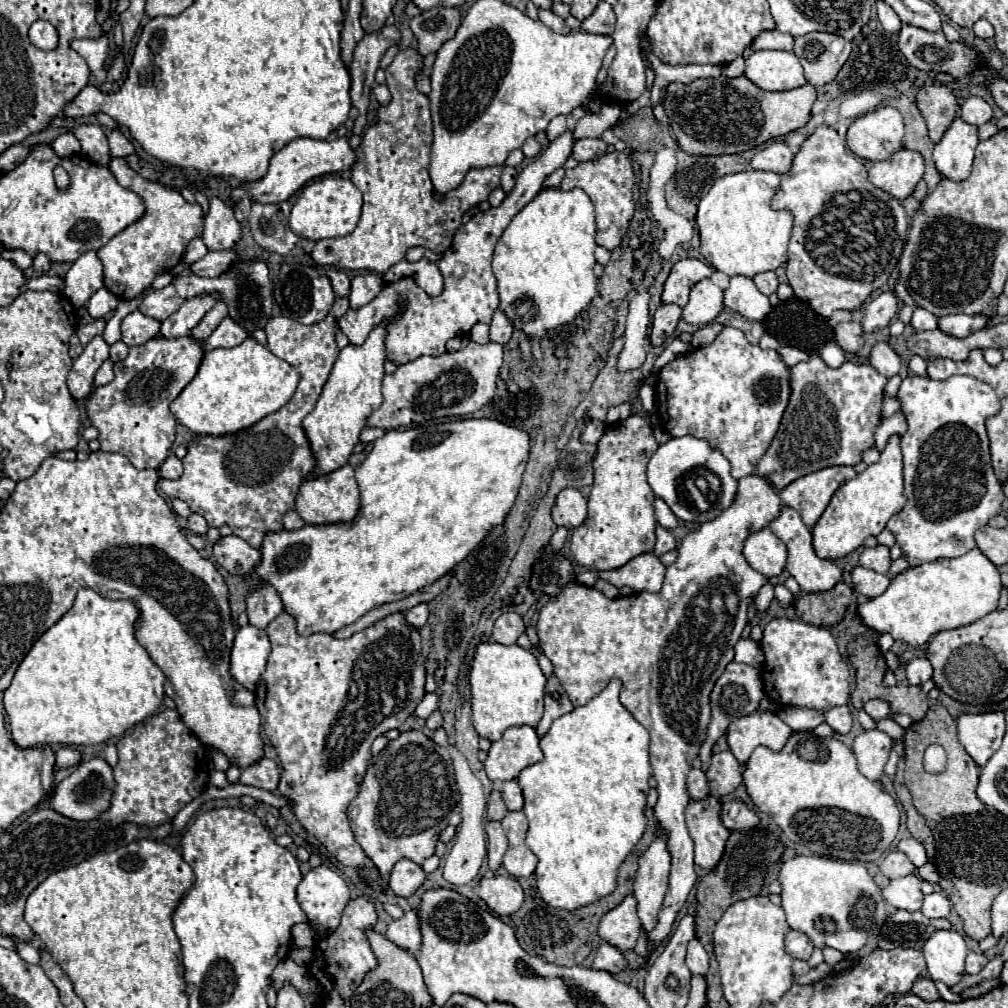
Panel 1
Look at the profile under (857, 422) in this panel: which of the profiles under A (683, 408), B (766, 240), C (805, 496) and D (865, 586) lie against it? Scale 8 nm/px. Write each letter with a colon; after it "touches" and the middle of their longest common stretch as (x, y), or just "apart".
A: touches (780, 421)
B: apart
C: touches (815, 471)
D: apart

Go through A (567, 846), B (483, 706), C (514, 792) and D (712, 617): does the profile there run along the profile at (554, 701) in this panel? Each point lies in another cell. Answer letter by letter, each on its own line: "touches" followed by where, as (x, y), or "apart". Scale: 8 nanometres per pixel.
A: touches (556, 719)
B: touches (543, 702)
C: apart
D: touches (563, 689)

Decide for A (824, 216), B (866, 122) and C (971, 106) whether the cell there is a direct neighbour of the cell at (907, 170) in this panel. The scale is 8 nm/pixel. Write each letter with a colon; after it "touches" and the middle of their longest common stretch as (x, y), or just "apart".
A: touches (882, 189)
B: touches (889, 156)
C: apart

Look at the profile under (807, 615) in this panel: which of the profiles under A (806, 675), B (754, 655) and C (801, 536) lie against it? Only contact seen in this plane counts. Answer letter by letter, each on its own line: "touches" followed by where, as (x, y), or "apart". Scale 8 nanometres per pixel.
A: touches (811, 623)
B: apart
C: touches (822, 591)

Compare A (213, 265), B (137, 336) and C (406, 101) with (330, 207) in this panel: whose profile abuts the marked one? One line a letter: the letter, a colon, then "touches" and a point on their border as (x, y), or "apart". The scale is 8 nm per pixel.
A: apart
B: apart
C: touches (360, 215)

